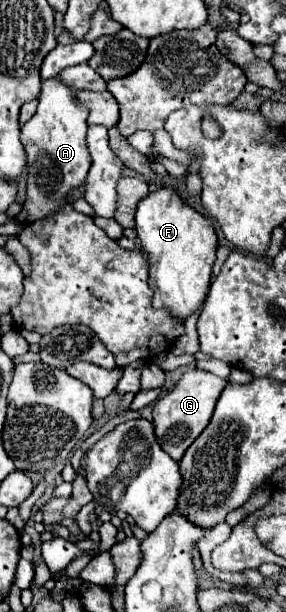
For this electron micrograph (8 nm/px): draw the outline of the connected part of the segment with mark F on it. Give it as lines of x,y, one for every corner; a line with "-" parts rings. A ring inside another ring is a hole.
168,186
150,192
136,212
136,234
142,252
148,256
148,272
154,308
166,308
174,320
184,322
190,314
200,312
210,288
212,264
216,260
216,232
208,218
194,212

